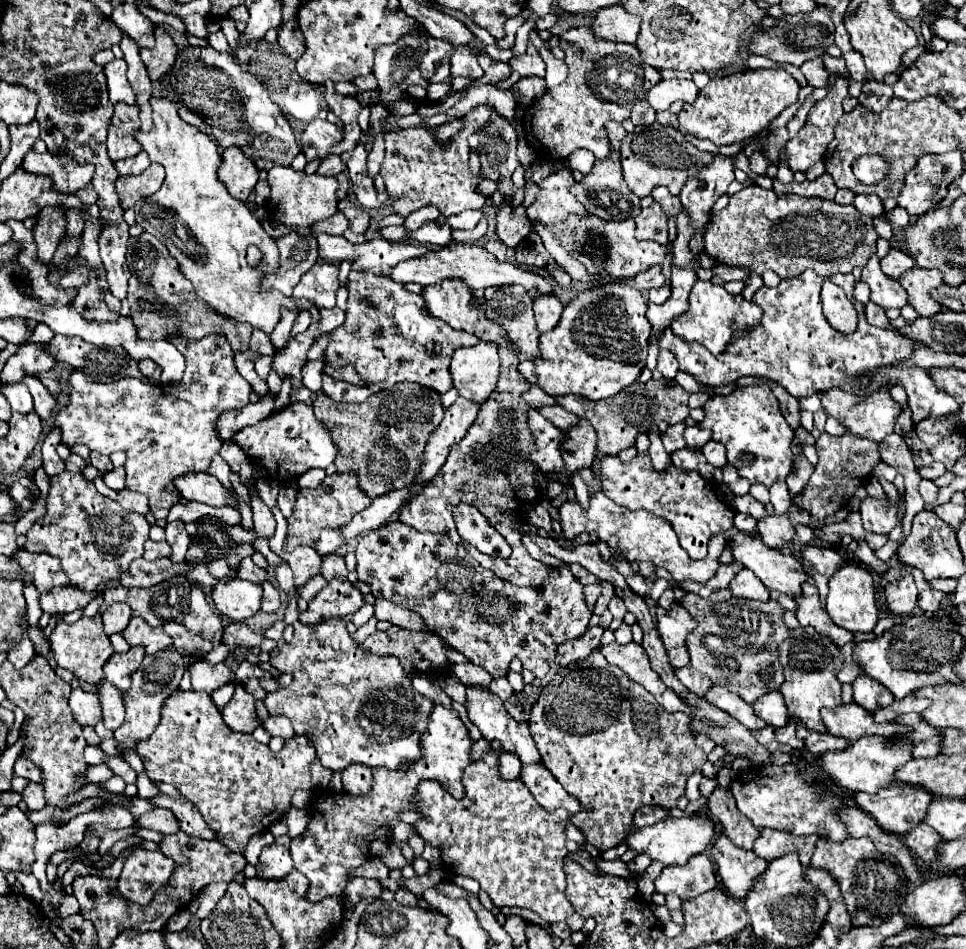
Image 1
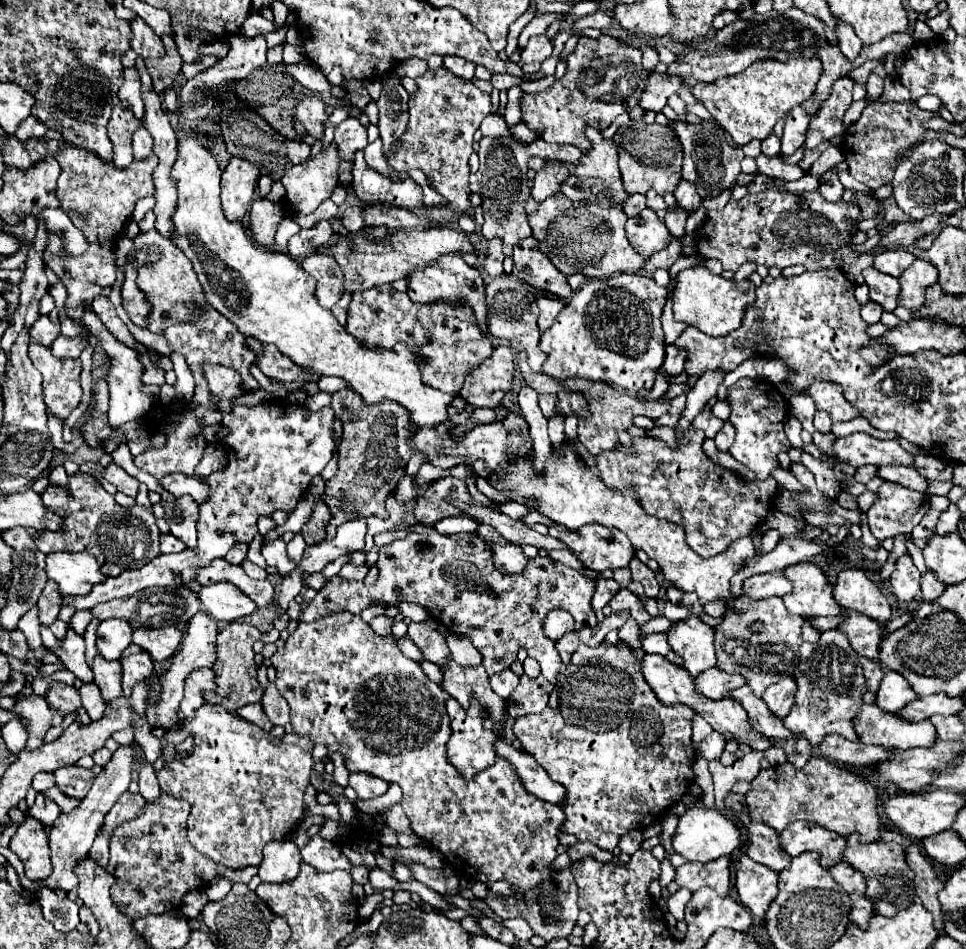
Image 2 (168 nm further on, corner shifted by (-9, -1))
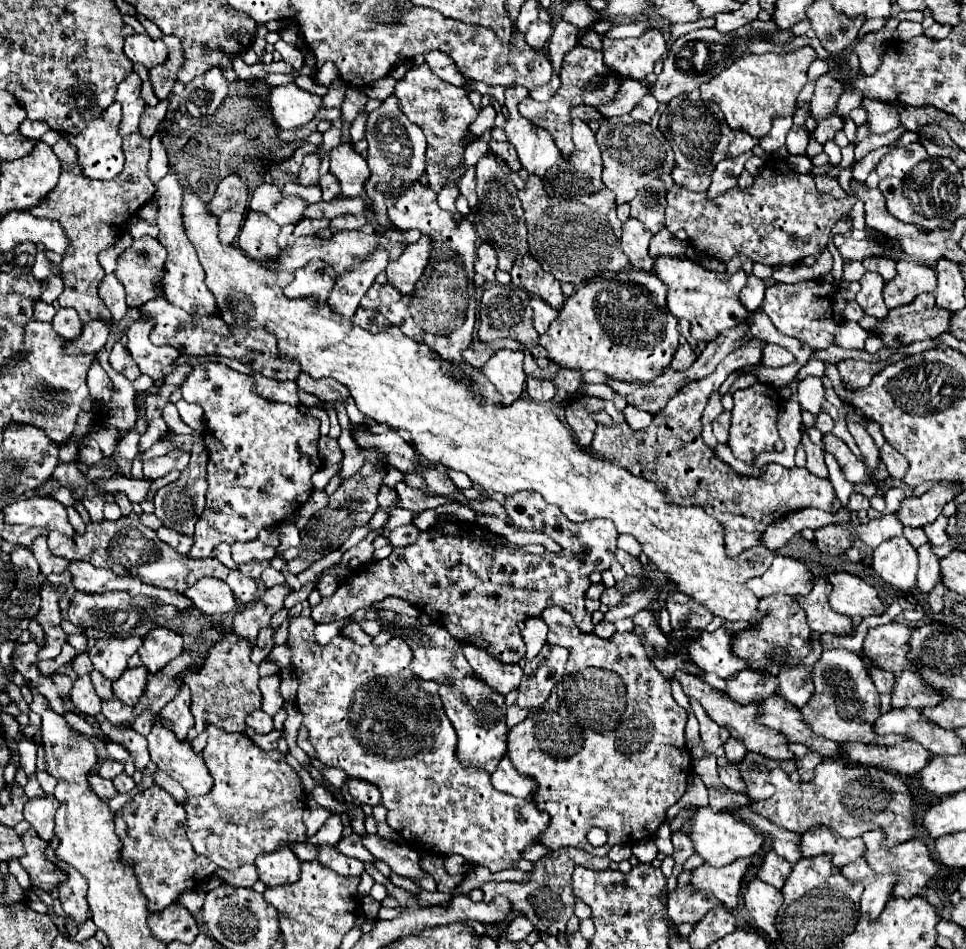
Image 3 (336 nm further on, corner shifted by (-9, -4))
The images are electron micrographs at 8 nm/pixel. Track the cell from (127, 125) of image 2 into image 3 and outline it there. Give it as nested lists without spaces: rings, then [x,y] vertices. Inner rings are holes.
[[[113,103],[101,113],[101,117],[91,119],[85,125],[85,129],[81,129],[79,133],[61,131],[61,135],[67,137],[67,141],[77,147],[77,163],[79,163],[85,177],[89,177],[89,179],[113,179],[115,175],[121,173],[125,157],[123,157],[123,151],[121,151],[121,141],[123,139],[117,131],[119,121],[121,121],[121,105]]]

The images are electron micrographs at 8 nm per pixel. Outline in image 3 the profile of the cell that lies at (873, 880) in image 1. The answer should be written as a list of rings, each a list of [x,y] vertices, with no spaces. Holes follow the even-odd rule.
[[[881,829],[877,831],[869,831],[863,835],[865,839],[865,845],[867,845],[867,851],[865,851],[865,861],[869,863],[869,867],[877,873],[895,873],[897,875],[897,883],[895,883],[895,889],[893,889],[893,897],[915,897],[921,893],[921,889],[927,885],[927,881],[935,875],[935,859],[931,855],[931,851],[927,849],[927,845],[921,841],[921,839],[911,839],[911,841],[905,841],[893,849],[885,847],[883,841],[885,841],[885,833]]]

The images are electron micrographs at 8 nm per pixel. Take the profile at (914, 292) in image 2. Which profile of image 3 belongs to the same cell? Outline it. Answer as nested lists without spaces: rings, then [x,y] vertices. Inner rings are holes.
[[[899,259],[897,275],[885,285],[883,299],[889,309],[909,305],[919,293],[933,293],[937,287],[937,275],[931,267],[913,261]]]

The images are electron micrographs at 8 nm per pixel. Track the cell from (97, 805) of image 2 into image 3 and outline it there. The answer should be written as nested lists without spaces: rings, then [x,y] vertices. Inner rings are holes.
[[[57,839],[51,841],[45,855],[47,855],[49,861],[55,861],[55,865],[65,869],[68,875],[65,887],[59,887],[59,899],[61,899],[65,915],[71,917],[75,927],[81,927],[87,919],[91,919],[91,911],[89,911],[89,905],[87,905],[87,883],[77,870],[69,867],[67,863],[55,859],[55,855],[53,855],[55,847],[57,847]]]

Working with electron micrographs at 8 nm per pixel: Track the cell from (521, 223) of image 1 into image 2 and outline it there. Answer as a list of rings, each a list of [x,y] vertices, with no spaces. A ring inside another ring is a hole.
[[[481,138],[479,142],[479,160],[481,166],[477,170],[477,180],[479,180],[479,194],[483,196],[483,236],[485,238],[495,238],[499,236],[503,240],[503,252],[505,256],[511,256],[511,248],[533,234],[527,212],[525,212],[525,202],[529,200],[529,186],[527,186],[527,162],[529,158],[539,156],[539,158],[549,158],[549,160],[567,160],[577,164],[579,158],[583,156],[577,148],[573,146],[559,146],[559,144],[547,144],[543,139],[537,138],[530,144],[519,144],[515,138]]]

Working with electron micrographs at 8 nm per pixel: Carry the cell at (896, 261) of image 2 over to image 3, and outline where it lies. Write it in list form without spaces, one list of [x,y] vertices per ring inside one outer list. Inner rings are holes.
[[[877,255],[877,257],[867,257],[867,259],[863,259],[861,263],[863,263],[863,267],[865,267],[867,271],[879,273],[885,281],[891,281],[893,275],[897,273],[897,271],[895,271],[895,261],[893,261],[893,259],[887,259],[887,257],[881,257],[881,255]]]

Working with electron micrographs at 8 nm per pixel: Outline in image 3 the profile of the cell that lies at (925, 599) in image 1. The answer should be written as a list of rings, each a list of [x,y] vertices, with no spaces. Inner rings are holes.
[[[929,541],[917,549],[917,557],[919,557],[917,587],[919,587],[923,593],[931,593],[931,589],[935,587],[935,583],[937,583],[939,577],[941,577],[939,557],[933,553],[933,545],[931,545]]]

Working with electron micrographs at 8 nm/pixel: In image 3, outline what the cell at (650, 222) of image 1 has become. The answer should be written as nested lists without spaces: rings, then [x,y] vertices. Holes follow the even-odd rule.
[[[629,219],[623,223],[623,237],[621,237],[621,249],[629,257],[629,263],[637,271],[651,271],[653,259],[649,257],[649,239],[653,235],[637,223],[637,219]]]

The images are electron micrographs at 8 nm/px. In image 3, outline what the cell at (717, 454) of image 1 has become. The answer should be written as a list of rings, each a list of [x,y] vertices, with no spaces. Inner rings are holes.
[[[723,411],[711,425],[713,425],[713,433],[715,433],[717,441],[719,443],[727,443],[729,427],[731,427],[731,413],[729,411]]]

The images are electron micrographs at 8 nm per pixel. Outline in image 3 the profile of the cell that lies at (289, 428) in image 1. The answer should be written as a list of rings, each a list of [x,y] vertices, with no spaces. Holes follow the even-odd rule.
[[[203,363],[195,365],[181,385],[183,399],[197,403],[205,413],[205,431],[203,441],[209,451],[207,479],[209,489],[205,493],[207,505],[195,525],[195,545],[191,555],[195,559],[209,557],[215,545],[235,543],[235,541],[253,541],[261,529],[281,525],[287,515],[299,511],[299,507],[313,493],[311,475],[321,467],[321,457],[317,455],[319,441],[319,419],[301,415],[297,407],[287,403],[267,401],[255,391],[255,383],[249,375],[243,375],[235,369],[229,369],[221,363]]]

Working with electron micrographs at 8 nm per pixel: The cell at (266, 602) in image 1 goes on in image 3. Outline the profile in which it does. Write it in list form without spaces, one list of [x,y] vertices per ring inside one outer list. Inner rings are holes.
[[[135,513],[129,517],[117,519],[117,521],[101,521],[101,523],[87,523],[85,535],[73,535],[69,537],[49,537],[49,551],[53,555],[65,557],[69,561],[87,561],[93,567],[111,569],[117,575],[133,575],[139,577],[147,585],[155,585],[161,589],[173,589],[183,593],[191,585],[195,585],[203,577],[215,577],[225,581],[235,597],[241,603],[253,603],[257,593],[257,583],[249,577],[245,577],[241,571],[227,569],[215,555],[209,555],[205,559],[193,559],[189,555],[181,555],[173,551],[173,547],[165,545],[157,533],[147,535],[151,529],[147,529]]]

